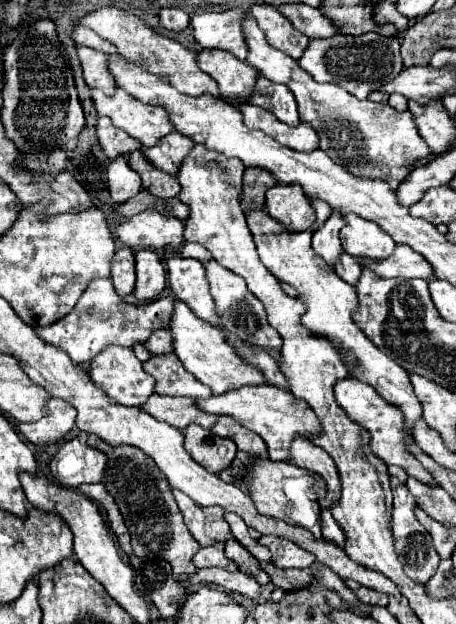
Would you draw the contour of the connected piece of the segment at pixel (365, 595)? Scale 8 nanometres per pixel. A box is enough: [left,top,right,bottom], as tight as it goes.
[346,581,388,607]

